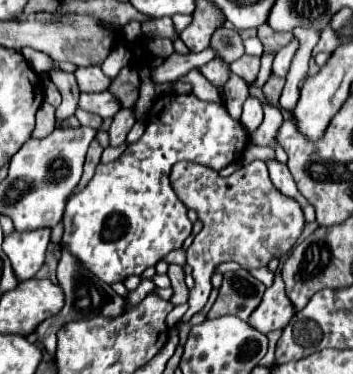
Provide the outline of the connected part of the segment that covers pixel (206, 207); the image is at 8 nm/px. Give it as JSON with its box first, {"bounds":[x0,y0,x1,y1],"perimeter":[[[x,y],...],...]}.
{"bounds":[170,161,306,321],"perimeter":[[[180,161],[172,167],[170,185],[186,209],[194,209],[202,223],[202,231],[186,251],[186,263],[192,267],[196,285],[190,289],[190,309],[184,313],[184,321],[206,305],[212,289],[210,277],[218,263],[236,261],[248,271],[266,267],[272,259],[284,259],[290,253],[306,225],[300,203],[274,187],[264,161],[242,165],[230,177],[222,177],[204,165]]]}

